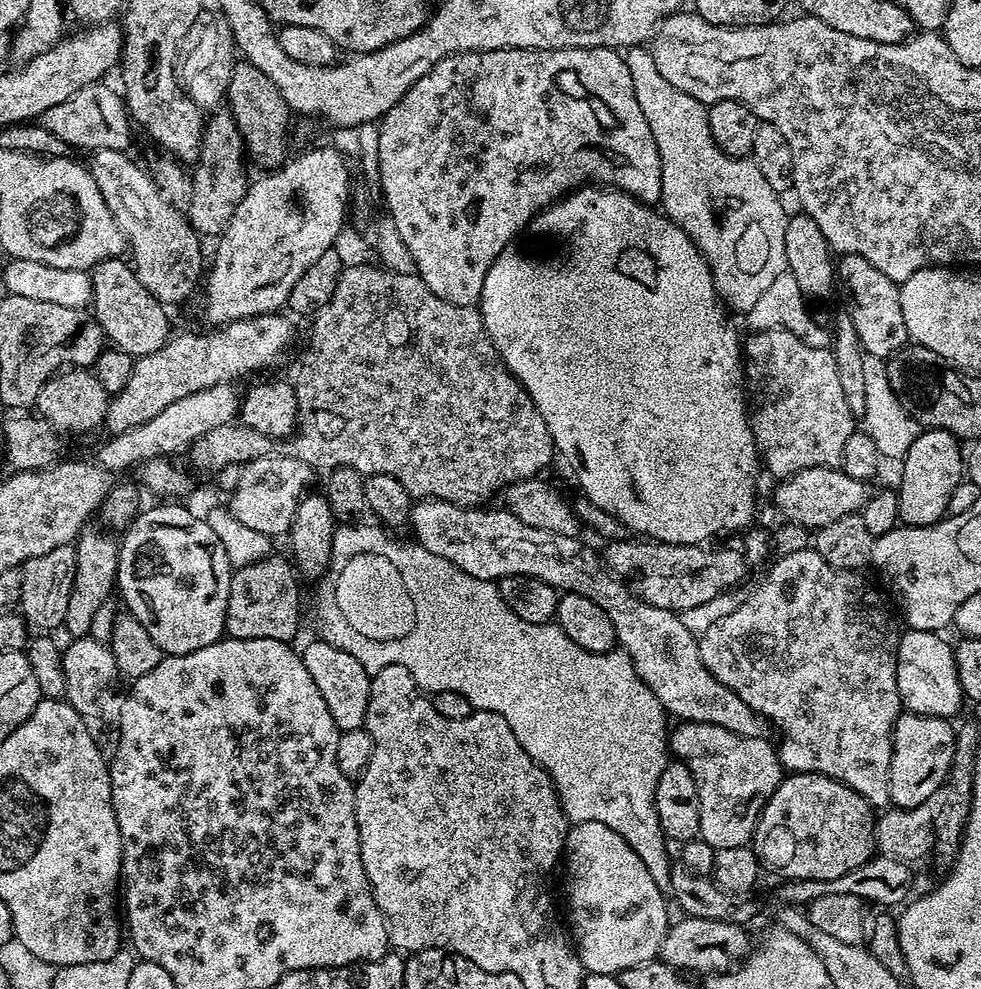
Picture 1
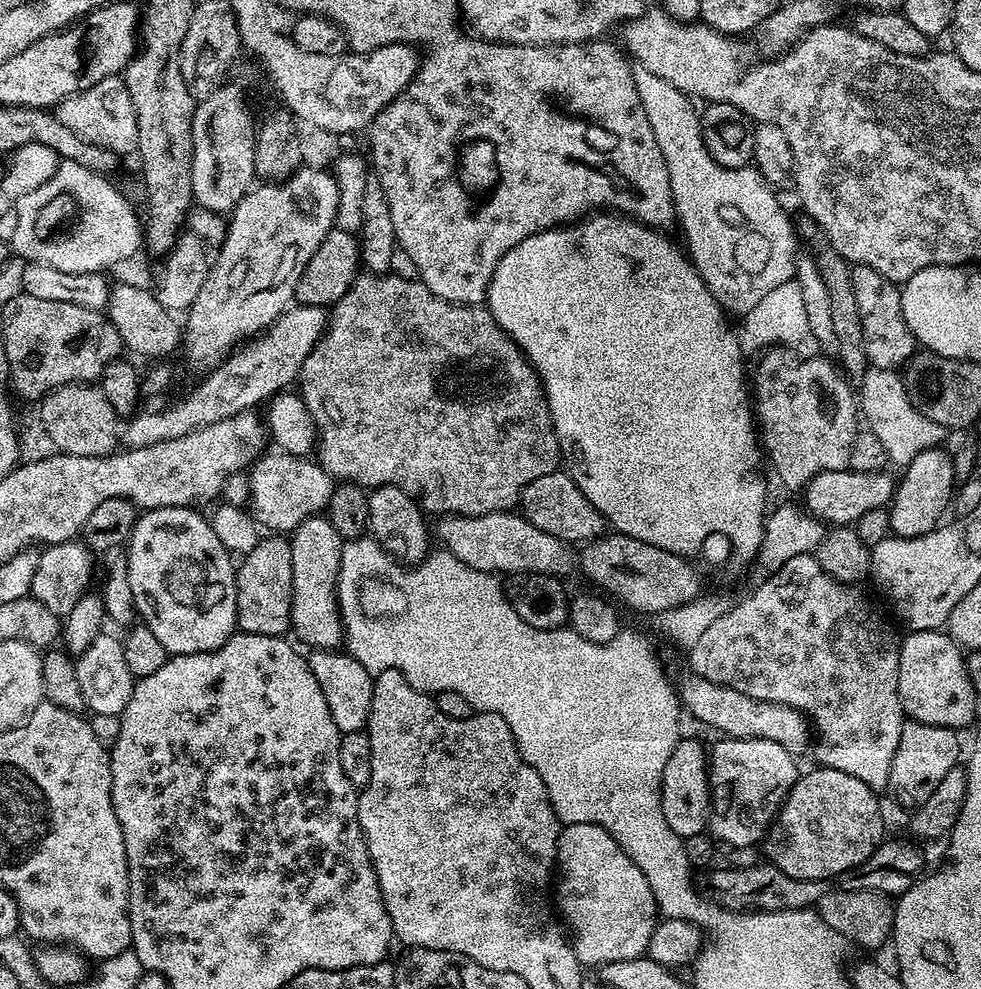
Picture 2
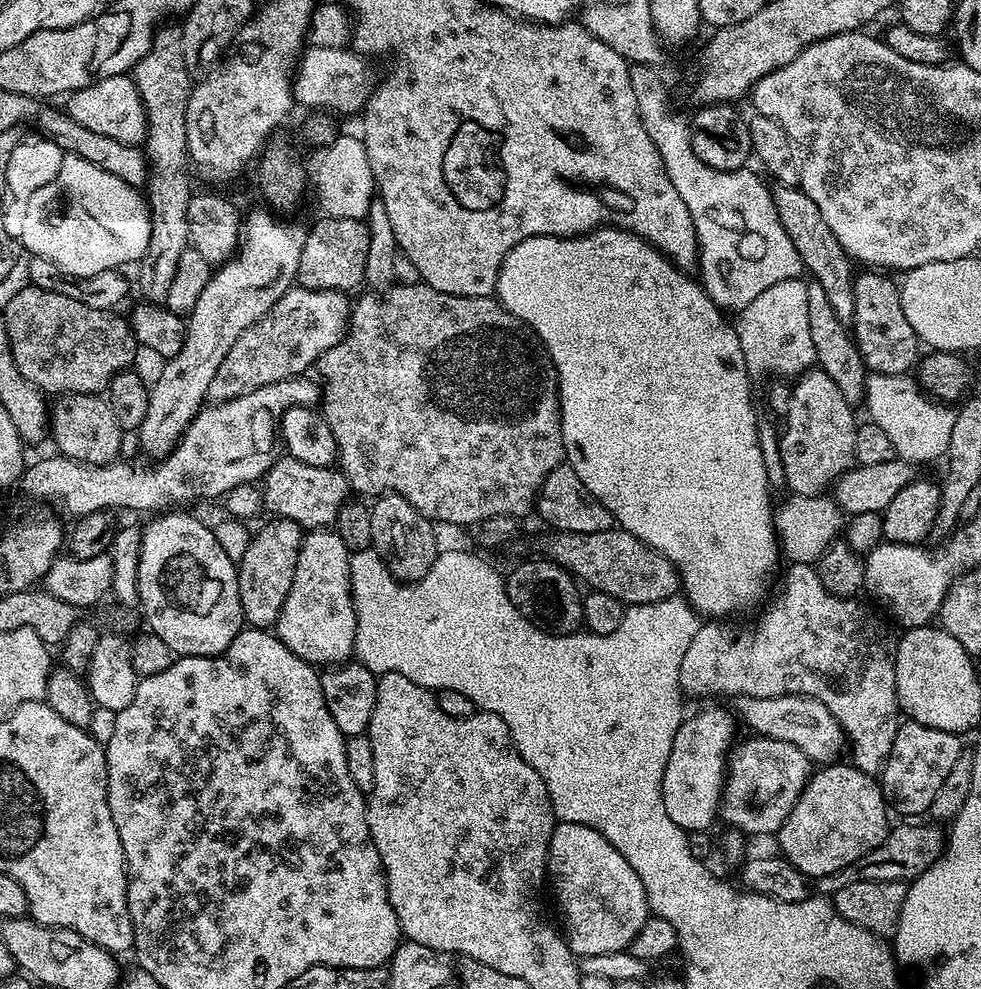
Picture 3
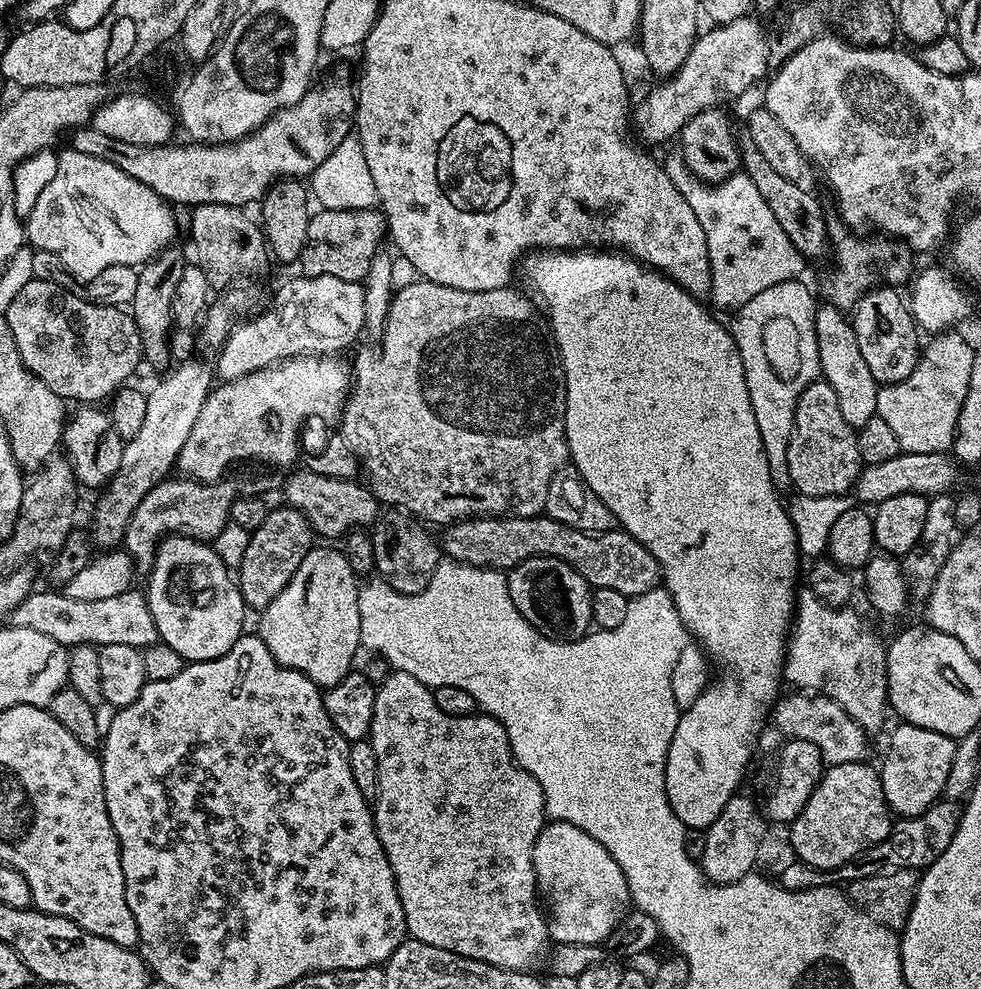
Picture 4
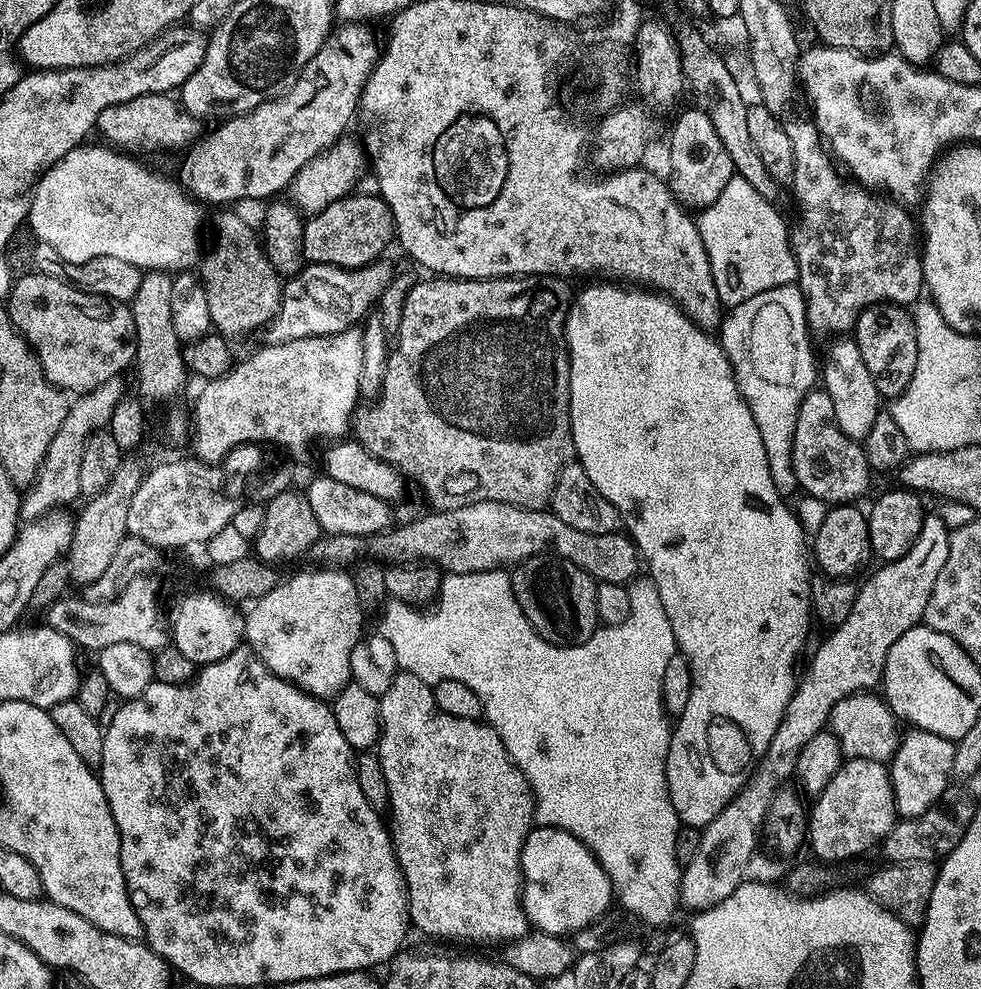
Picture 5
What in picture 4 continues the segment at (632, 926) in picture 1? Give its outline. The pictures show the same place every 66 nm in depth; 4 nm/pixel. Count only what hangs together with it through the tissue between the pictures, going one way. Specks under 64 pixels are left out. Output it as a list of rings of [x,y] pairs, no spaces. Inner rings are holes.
[[[570,822],[545,823],[534,842],[532,869],[550,921],[550,936],[556,944],[603,945],[630,912],[626,874],[622,874],[618,862],[610,858],[606,846],[594,842],[578,826],[570,826]]]

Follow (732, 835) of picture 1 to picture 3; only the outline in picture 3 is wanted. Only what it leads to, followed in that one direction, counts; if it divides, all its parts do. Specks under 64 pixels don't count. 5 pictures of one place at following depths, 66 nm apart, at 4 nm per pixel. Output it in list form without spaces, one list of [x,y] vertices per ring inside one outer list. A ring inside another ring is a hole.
[[[748,739],[752,740],[746,741],[741,748],[733,747],[726,761],[724,794],[718,816],[729,824],[729,829],[741,834],[776,834],[790,810],[794,810],[814,771],[814,764],[802,750],[798,750],[798,746],[790,746],[790,742]]]

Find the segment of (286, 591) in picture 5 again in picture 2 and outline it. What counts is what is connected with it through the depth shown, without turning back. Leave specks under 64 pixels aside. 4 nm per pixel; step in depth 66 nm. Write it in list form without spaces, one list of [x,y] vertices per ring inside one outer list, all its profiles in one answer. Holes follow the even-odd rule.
[[[327,515],[306,518],[291,533],[292,569],[292,627],[291,631],[316,650],[336,650],[345,639],[344,621],[340,618],[340,602],[336,598],[336,583],[340,577],[342,539]]]

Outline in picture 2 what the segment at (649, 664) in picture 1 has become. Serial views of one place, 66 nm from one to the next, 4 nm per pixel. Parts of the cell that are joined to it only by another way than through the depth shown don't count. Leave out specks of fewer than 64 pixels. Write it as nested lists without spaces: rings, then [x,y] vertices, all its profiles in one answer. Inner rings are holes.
[[[515,511],[491,512],[481,516],[448,514],[441,520],[444,521],[434,528],[435,535],[437,532],[441,542],[444,543],[441,545],[474,570],[504,572],[503,574],[541,572],[547,576],[568,578],[572,568],[574,572],[577,567],[577,553],[571,552],[568,549],[571,547],[565,541],[538,530],[538,526],[534,526]],[[687,674],[678,680],[678,695],[685,713],[688,712],[696,720],[701,720],[708,728],[717,728],[725,737],[741,740],[742,738],[762,738],[770,742],[778,742],[778,746],[786,746],[793,754],[809,751],[810,721],[803,712],[785,704],[762,702],[758,698],[750,698],[750,694],[742,694],[738,690],[730,690],[730,686],[722,686],[710,682],[695,674]]]

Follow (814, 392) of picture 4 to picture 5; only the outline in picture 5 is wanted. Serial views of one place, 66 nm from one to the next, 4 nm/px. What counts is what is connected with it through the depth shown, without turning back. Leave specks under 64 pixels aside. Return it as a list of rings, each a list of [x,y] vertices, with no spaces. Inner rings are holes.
[[[822,390],[805,391],[792,441],[792,465],[796,483],[807,495],[823,500],[829,506],[859,501],[859,496],[868,488],[868,455],[861,441],[851,440],[842,434],[842,426],[838,426],[834,406],[830,403],[830,394]]]

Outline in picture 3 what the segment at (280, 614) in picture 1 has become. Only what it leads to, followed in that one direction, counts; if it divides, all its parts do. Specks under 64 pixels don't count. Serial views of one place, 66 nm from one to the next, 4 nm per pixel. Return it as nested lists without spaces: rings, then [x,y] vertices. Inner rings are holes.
[[[279,518],[269,519],[269,524],[264,524],[260,529],[255,529],[254,535],[251,537],[249,546],[246,548],[246,552],[242,555],[236,573],[238,574],[238,598],[242,602],[242,614],[244,615],[245,625],[254,628],[263,628],[265,630],[271,629],[276,623],[278,614],[284,603],[286,602],[286,594],[290,594],[290,586],[294,582],[294,570],[298,566],[298,554],[300,553],[300,544],[304,541],[305,533],[302,531],[299,524],[294,523],[293,520],[281,520]]]

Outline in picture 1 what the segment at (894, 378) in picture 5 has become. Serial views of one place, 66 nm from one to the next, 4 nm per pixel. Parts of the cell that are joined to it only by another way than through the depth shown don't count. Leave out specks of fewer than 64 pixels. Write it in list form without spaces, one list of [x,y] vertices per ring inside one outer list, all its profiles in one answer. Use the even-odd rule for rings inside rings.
[[[858,254],[840,256],[838,260],[838,276],[841,281],[848,280],[848,300],[854,330],[858,330],[858,338],[862,342],[865,353],[869,356],[891,358],[909,343],[906,330],[906,318],[902,318],[902,302],[900,301],[900,284],[886,278],[878,266],[866,262]]]

